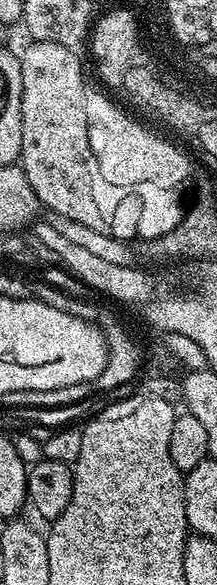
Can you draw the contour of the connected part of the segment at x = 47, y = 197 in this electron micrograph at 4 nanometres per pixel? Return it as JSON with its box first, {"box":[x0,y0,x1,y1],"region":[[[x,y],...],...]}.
{"box":[18,41,191,239],"region":[[[31,41],[24,47],[23,53],[18,54],[21,63],[21,83],[23,84],[23,98],[21,99],[21,155],[18,164],[21,166],[23,174],[29,179],[29,187],[37,195],[40,206],[44,210],[52,209],[56,218],[81,223],[93,231],[101,231],[101,235],[113,237],[113,219],[117,213],[117,207],[125,199],[137,199],[139,201],[139,239],[154,239],[163,237],[183,218],[185,212],[185,201],[183,196],[187,193],[187,184],[191,181],[191,161],[175,145],[170,145],[167,141],[162,141],[151,129],[146,129],[143,125],[134,125],[131,122],[132,114],[124,111],[98,84],[90,85],[87,77],[83,74],[83,65],[79,62],[80,54],[69,47],[61,47],[61,43],[45,43],[44,41]]]}

